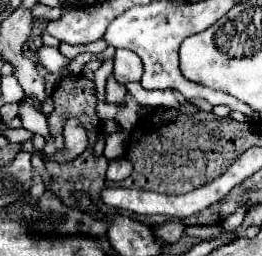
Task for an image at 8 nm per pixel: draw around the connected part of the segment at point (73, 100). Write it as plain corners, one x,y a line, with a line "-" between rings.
83,75
67,77
55,87
53,99
55,99
55,109
49,115
49,125
65,125
67,119
75,117
83,123
87,131
95,131
95,83
93,81
85,79

